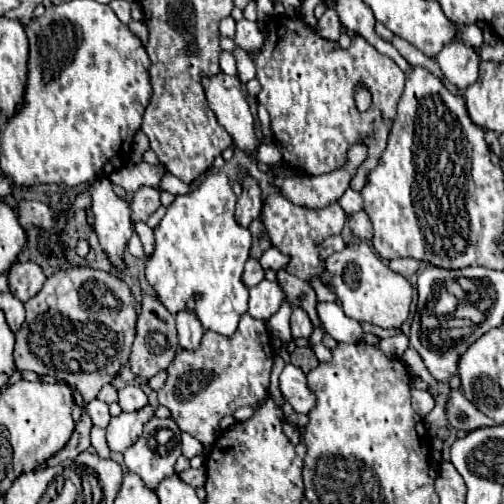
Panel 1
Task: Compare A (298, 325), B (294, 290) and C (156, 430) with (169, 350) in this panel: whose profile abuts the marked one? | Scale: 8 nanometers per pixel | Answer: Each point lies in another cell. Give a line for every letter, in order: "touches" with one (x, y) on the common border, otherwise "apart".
A: apart
B: apart
C: apart

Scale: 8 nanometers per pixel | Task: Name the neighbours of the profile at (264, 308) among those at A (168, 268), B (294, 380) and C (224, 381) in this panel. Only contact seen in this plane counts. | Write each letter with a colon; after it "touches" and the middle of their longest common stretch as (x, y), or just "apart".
A: touches (248, 300)
B: apart
C: touches (255, 317)

